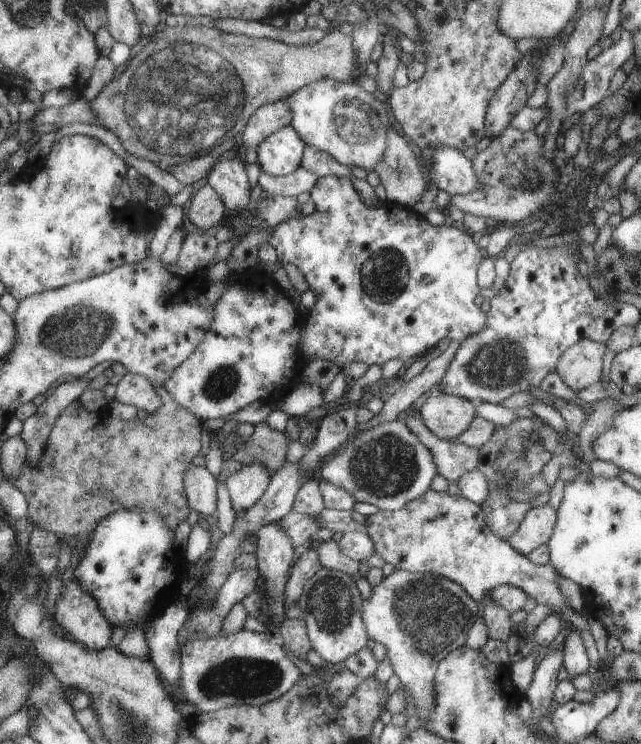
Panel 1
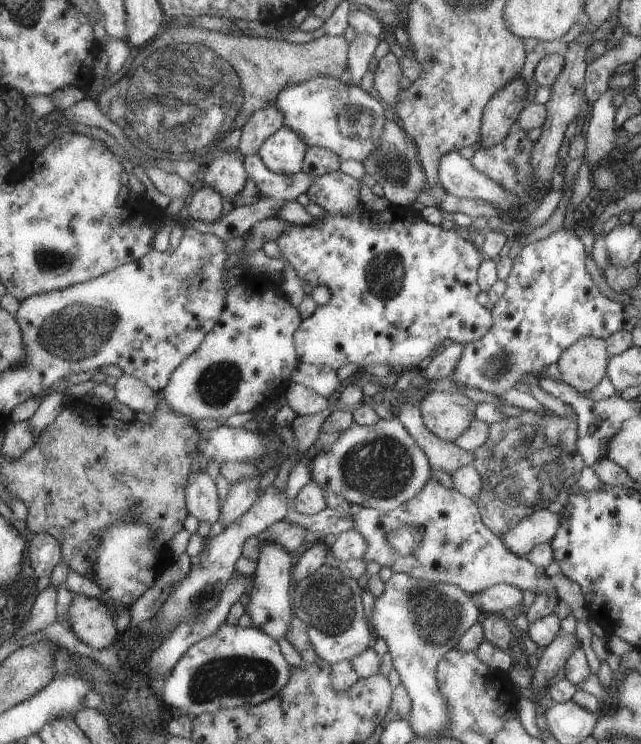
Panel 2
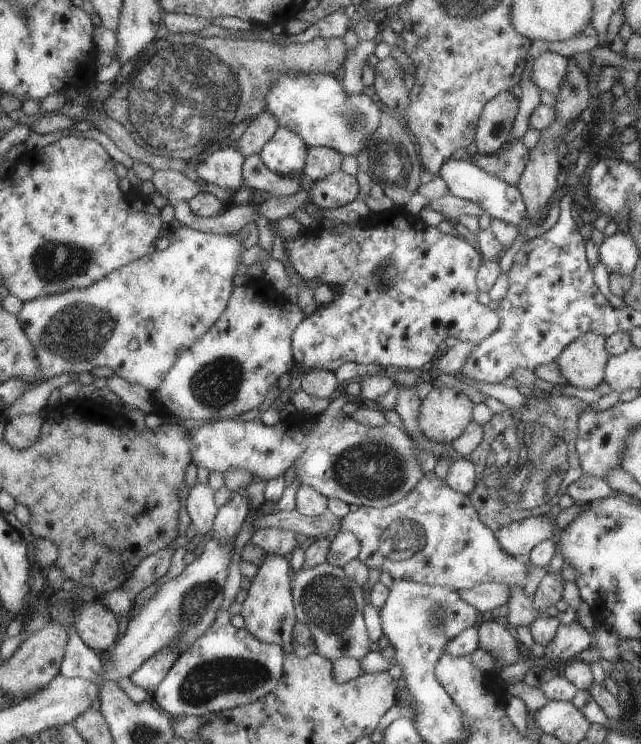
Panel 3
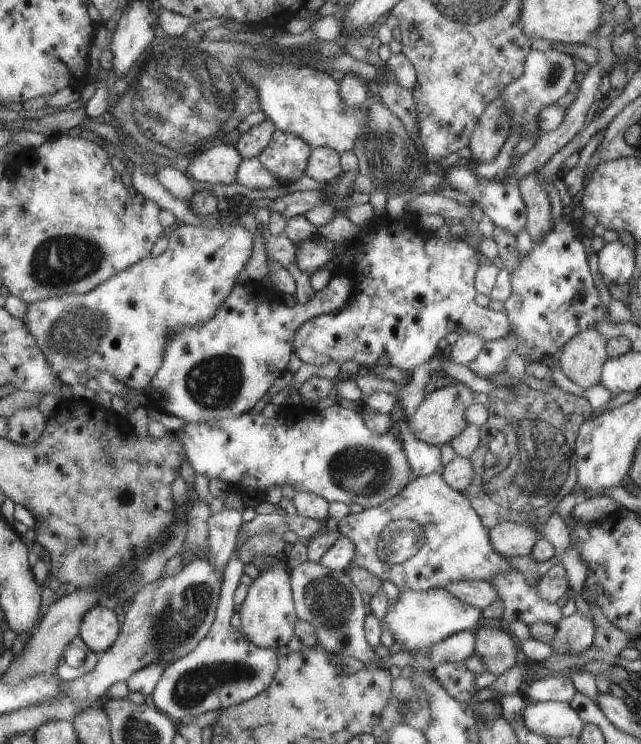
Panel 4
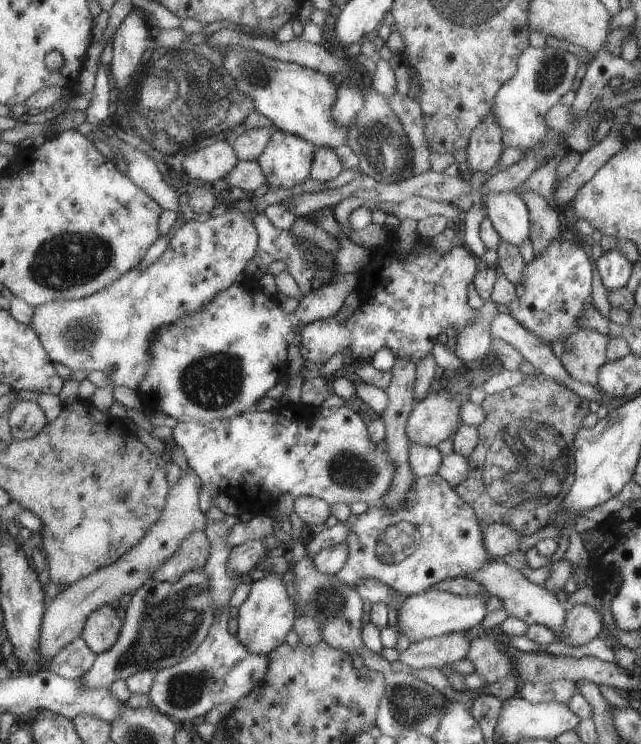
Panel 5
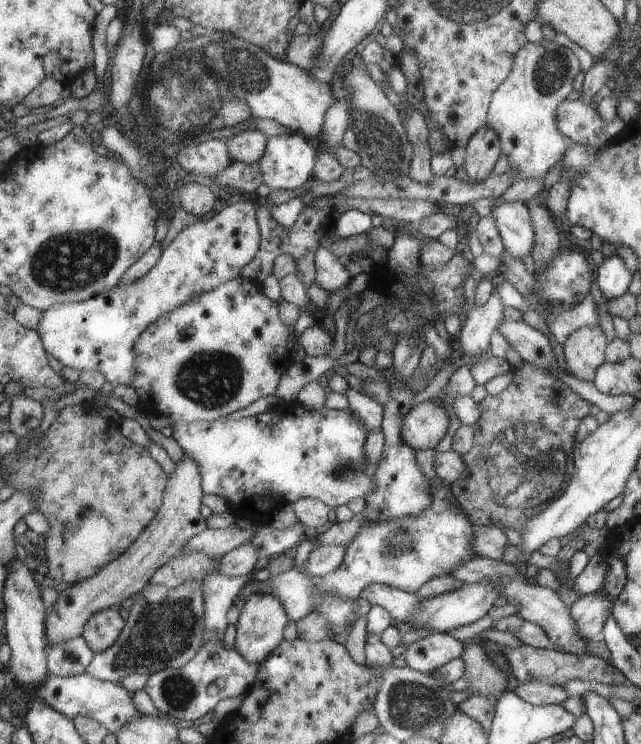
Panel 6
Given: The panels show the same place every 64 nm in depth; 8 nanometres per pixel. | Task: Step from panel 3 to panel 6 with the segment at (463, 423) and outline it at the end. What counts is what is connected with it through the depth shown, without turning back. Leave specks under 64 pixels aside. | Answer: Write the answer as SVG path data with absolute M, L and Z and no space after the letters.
M433 398L411 408L401 426L404 442L415 452L434 449L445 437L449 418Z

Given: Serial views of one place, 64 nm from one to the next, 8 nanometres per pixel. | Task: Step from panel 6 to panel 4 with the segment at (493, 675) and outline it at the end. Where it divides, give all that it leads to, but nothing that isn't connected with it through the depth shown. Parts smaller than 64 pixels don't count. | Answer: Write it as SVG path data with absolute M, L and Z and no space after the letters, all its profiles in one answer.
M486 626L480 628L475 634L473 655L480 658L486 667L486 671L500 677L514 667L516 646L510 640L508 632L502 632L500 628Z

